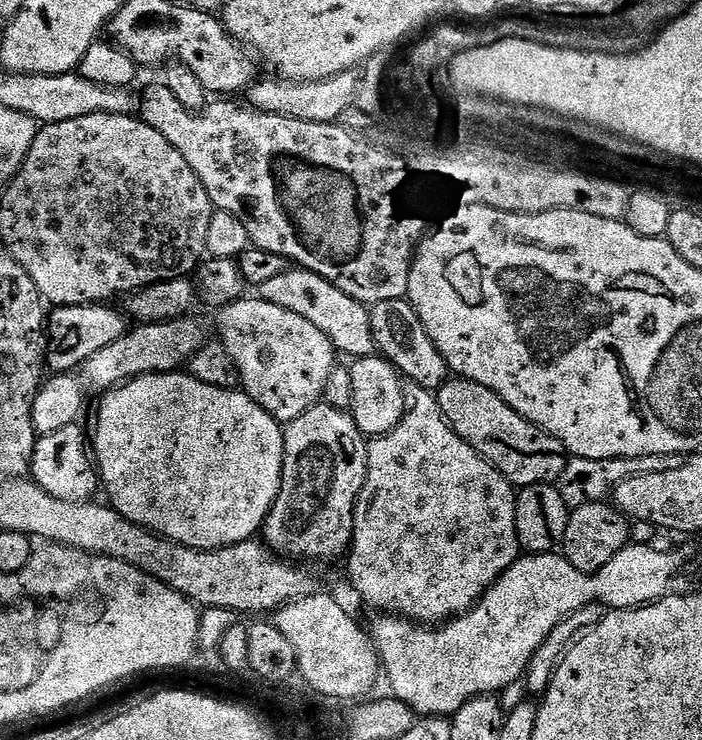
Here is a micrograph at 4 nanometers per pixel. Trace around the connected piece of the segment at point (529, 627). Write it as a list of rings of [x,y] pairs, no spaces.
[[[629,543],[628,547],[614,554],[606,566],[597,572],[587,573],[578,570],[560,554],[525,555],[515,560],[495,584],[489,588],[486,595],[468,612],[457,616],[443,626],[425,626],[403,616],[380,614],[370,626],[371,640],[380,656],[383,675],[392,687],[391,695],[400,699],[414,713],[421,717],[441,716],[450,718],[463,704],[470,702],[475,696],[491,696],[500,694],[503,688],[508,688],[516,679],[523,677],[528,670],[532,656],[550,638],[550,634],[574,610],[582,610],[587,604],[603,604],[608,610],[622,610],[625,604],[640,603],[651,600],[661,592],[664,584],[672,585],[676,571],[684,567],[685,557],[678,553],[659,552],[648,544]]]

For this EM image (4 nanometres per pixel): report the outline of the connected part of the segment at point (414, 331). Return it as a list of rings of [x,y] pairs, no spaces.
[[[409,300],[378,302],[371,305],[370,311],[379,355],[389,360],[405,381],[413,380],[411,383],[418,388],[439,390],[450,379],[446,358],[442,358],[438,346],[434,346],[426,326],[422,326],[422,318]]]

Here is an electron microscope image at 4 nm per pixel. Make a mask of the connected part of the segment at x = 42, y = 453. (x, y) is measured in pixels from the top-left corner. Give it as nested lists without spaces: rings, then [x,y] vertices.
[[[79,423],[65,426],[55,434],[46,434],[37,439],[32,455],[31,479],[35,480],[46,494],[62,498],[62,502],[82,502],[92,500],[97,488],[101,487],[100,477],[93,449],[90,447],[90,436],[80,429]]]

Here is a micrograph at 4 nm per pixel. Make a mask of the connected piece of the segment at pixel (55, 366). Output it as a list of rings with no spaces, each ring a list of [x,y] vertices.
[[[104,302],[79,304],[65,308],[53,307],[46,316],[46,331],[48,333],[47,371],[52,374],[58,372],[75,373],[77,370],[83,369],[84,363],[90,358],[94,358],[94,354],[98,354],[98,350],[103,350],[105,346],[111,346],[113,342],[118,342],[118,338],[122,338],[130,328],[125,313],[120,312],[115,312],[112,306]]]

